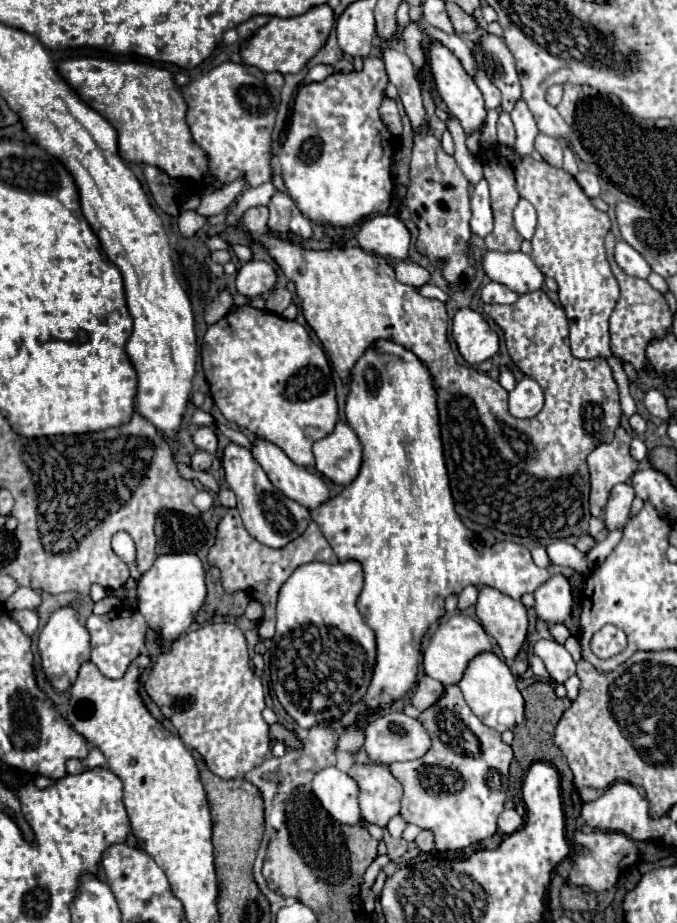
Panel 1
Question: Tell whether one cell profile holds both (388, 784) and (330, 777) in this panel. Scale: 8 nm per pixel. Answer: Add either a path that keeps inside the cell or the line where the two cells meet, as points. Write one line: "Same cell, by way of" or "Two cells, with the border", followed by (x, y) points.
Two cells, with the border (346, 771), (346, 773), (349, 774), (349, 776), (351, 776), (351, 778), (353, 778), (355, 782), (357, 782), (359, 787), (358, 801), (361, 824)

